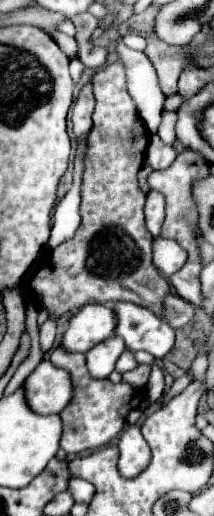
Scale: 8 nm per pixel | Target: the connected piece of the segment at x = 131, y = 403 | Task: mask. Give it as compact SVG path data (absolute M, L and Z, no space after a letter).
M57 347L51 351L51 363L69 371L73 381L73 401L59 413L63 421L61 449L65 449L65 453L83 453L109 445L109 441L113 441L127 425L129 411L137 409L145 399L143 389L137 389L125 381L113 385L109 379L93 379L87 373L83 355L79 353L65 353L61 347Z

